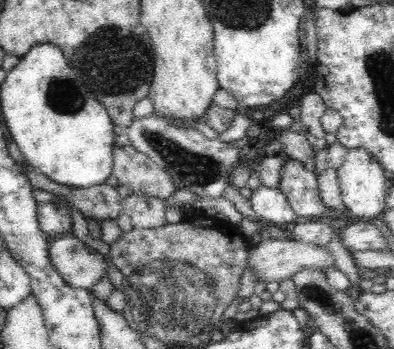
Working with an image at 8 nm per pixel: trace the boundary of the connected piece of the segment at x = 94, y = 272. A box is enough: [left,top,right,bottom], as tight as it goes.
[49,234,107,290]

